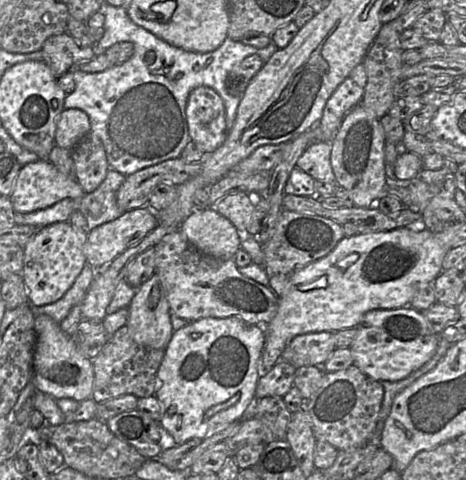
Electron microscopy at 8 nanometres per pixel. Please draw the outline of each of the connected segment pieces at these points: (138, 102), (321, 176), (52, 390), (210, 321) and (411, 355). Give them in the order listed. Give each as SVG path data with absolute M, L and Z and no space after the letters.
M104 2L99 11L105 16L105 32L95 45L96 55L120 42L133 43L134 54L127 62L113 65L103 72L71 70L76 88L66 95L64 108L80 109L88 115L90 133L102 141L110 169L99 187L81 198L65 198L50 207L30 213L15 211L16 224L41 228L69 221L75 210L84 215L89 230L117 219L124 214L117 204L117 192L126 176L166 160L179 158L191 141L186 117L191 91L207 86L218 93L225 105L229 130L235 122L242 97L229 94L226 87L228 74L248 56L256 54L265 63L278 50L274 43L265 48L255 48L227 37L222 45L212 52L190 52L175 47L136 25L128 16L126 5L115 7Z
M312 142L297 160L296 166L315 180L337 184L331 167L331 150L330 142Z
M40 314L35 317L37 342L33 359L32 383L36 392L54 399L69 398L82 402L91 398L94 389L93 360L77 347L73 335L66 334L59 323L50 316Z
M237 316L206 317L174 331L158 369L155 396L161 410L159 424L173 437L177 446L211 436L244 419L245 410L256 400L258 365L265 343L263 326L248 324Z
M410 305L370 310L356 328L357 334L350 347L354 365L380 382L400 381L423 366L435 354L440 336L422 313Z

